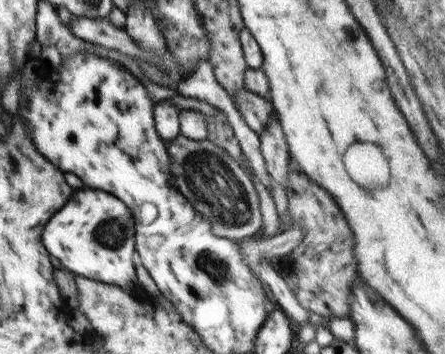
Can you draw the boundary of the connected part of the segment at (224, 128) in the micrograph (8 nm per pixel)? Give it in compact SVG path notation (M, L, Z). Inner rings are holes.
M215 107L215 114L206 116L205 121L207 121L207 139L227 151L235 159L235 162L239 163L243 171L247 172L249 178L253 180L253 171L249 168L248 162L245 162L247 158L241 150L241 146L239 146L239 140L233 134L233 128L231 128L227 116L221 112L221 108Z

